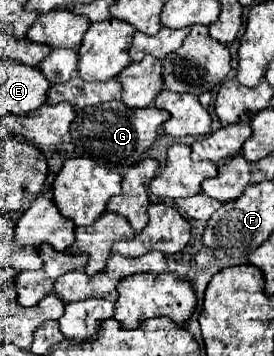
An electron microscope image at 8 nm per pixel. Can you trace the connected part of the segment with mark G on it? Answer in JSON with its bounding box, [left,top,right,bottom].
[69,100,169,170]

